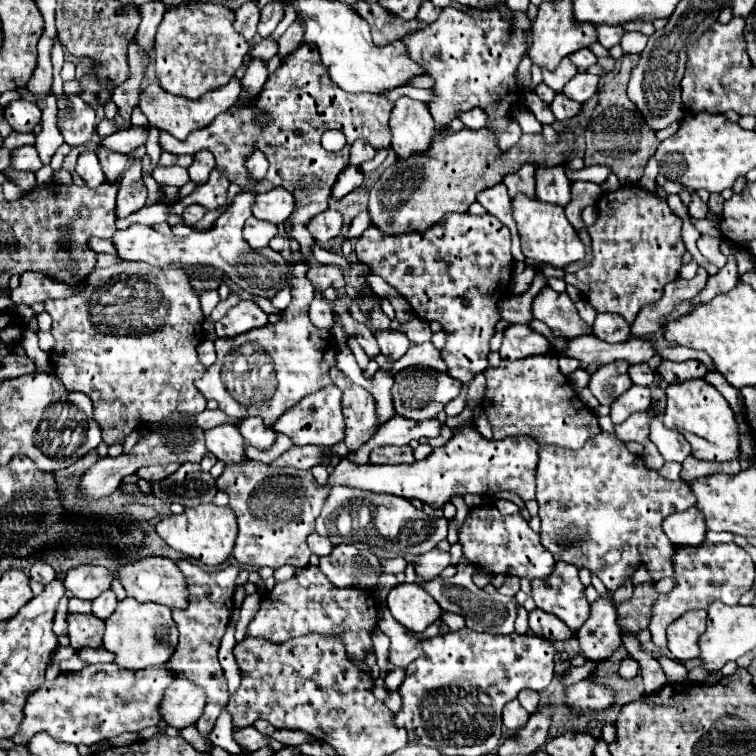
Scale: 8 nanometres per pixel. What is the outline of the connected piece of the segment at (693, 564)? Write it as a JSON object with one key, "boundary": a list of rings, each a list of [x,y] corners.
{"boundary":[[[736,542],[730,544],[716,544],[716,546],[700,546],[690,548],[682,546],[674,552],[674,590],[668,594],[660,594],[652,606],[650,618],[650,634],[652,642],[658,648],[666,648],[666,628],[680,618],[682,614],[698,608],[706,608],[712,600],[720,600],[728,606],[738,604],[740,596],[752,588],[754,584],[754,562],[750,554],[740,548]]]}

